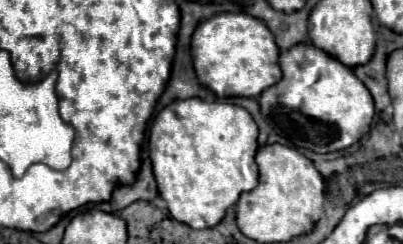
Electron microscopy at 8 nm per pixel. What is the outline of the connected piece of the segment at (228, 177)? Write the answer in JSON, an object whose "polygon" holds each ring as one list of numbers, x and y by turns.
{"polygon":[[201,98,173,100,153,120,149,130,149,158,157,180,159,196,167,202,169,214,191,228,211,228,219,224,225,212,239,200,243,192,257,186,257,124,251,114,235,104,205,102]]}

